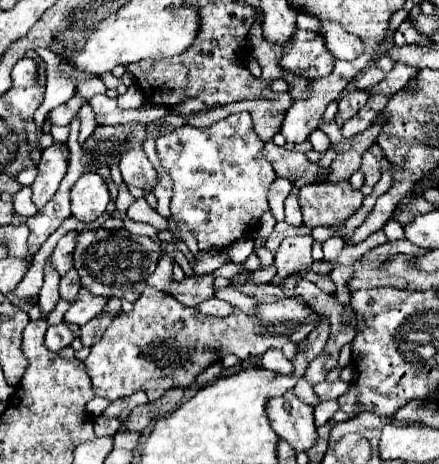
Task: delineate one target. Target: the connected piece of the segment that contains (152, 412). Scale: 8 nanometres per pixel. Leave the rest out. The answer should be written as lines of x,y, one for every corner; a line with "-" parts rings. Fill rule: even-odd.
172,388
168,392
168,398
164,396
164,398
156,400
156,402
148,402
148,404
138,406
136,410
132,410
132,414
124,420
124,428
128,432
142,432
142,430
148,428
148,424
154,418
158,418
158,416
162,416
166,412
172,412
174,408
180,406
180,402
182,402
182,388

